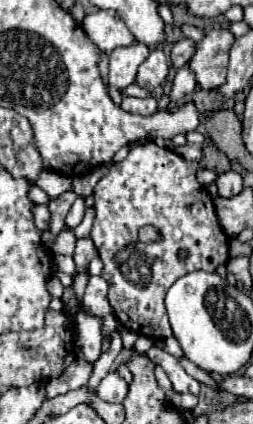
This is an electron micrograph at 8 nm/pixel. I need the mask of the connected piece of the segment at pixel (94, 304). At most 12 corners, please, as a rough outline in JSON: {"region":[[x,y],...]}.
{"region":[[89,277],[81,307],[103,317],[103,335],[119,325],[109,301],[107,281]]}

